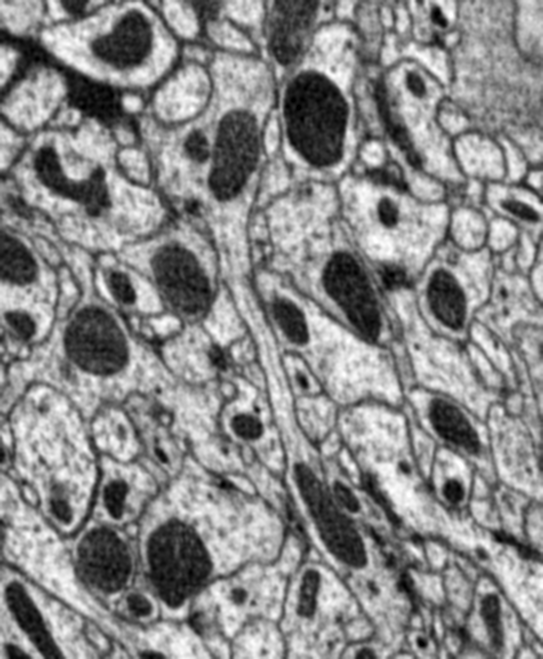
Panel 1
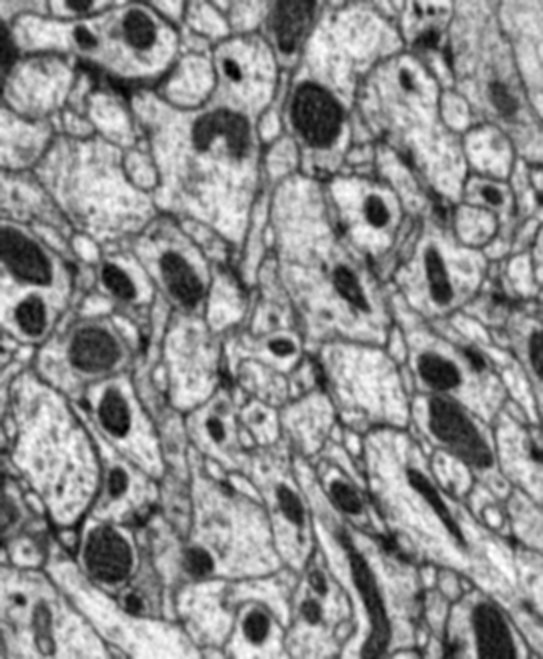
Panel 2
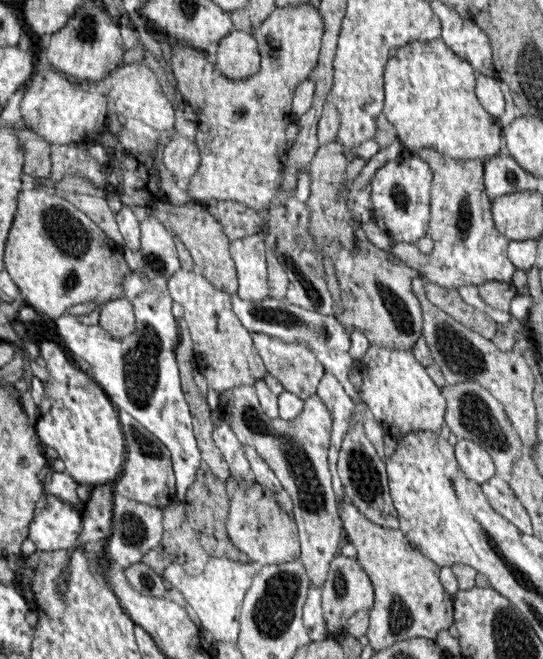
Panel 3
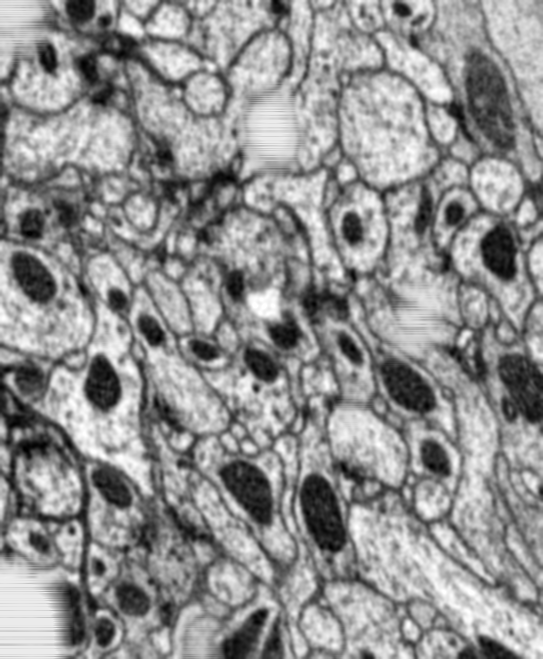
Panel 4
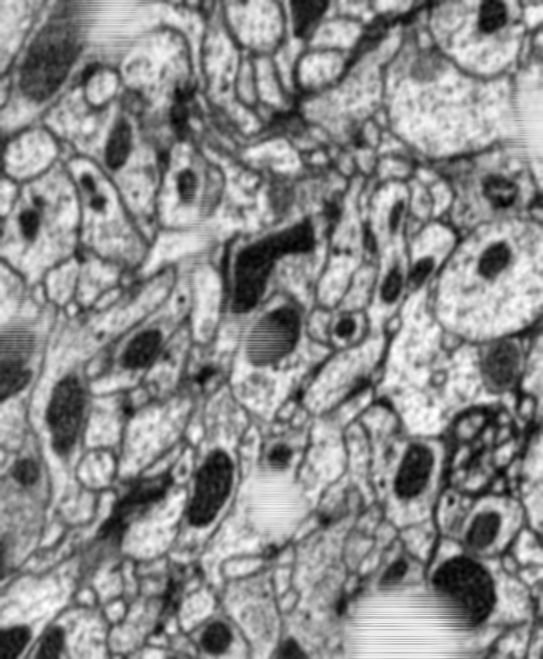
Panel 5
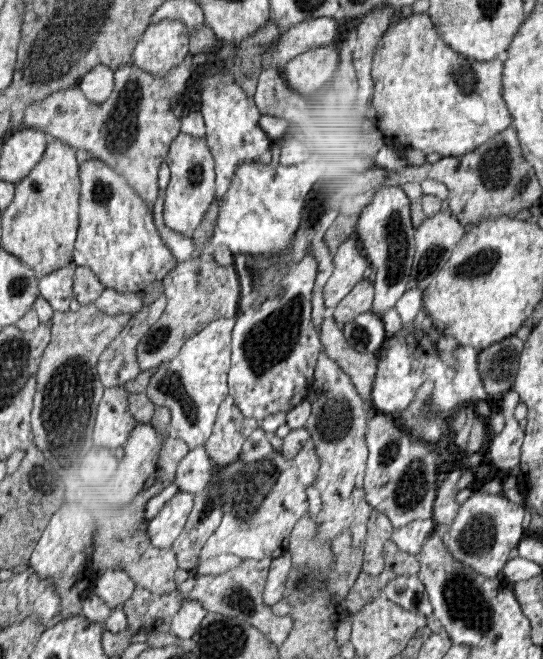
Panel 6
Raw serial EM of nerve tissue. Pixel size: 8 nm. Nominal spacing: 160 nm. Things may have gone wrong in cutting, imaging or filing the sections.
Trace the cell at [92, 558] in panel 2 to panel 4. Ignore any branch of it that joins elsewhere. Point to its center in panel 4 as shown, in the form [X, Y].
[102, 566]

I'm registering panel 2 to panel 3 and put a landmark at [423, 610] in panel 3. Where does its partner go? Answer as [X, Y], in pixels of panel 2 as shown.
[403, 621]

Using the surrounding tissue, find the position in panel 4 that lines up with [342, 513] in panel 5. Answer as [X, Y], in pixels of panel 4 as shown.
[185, 537]

